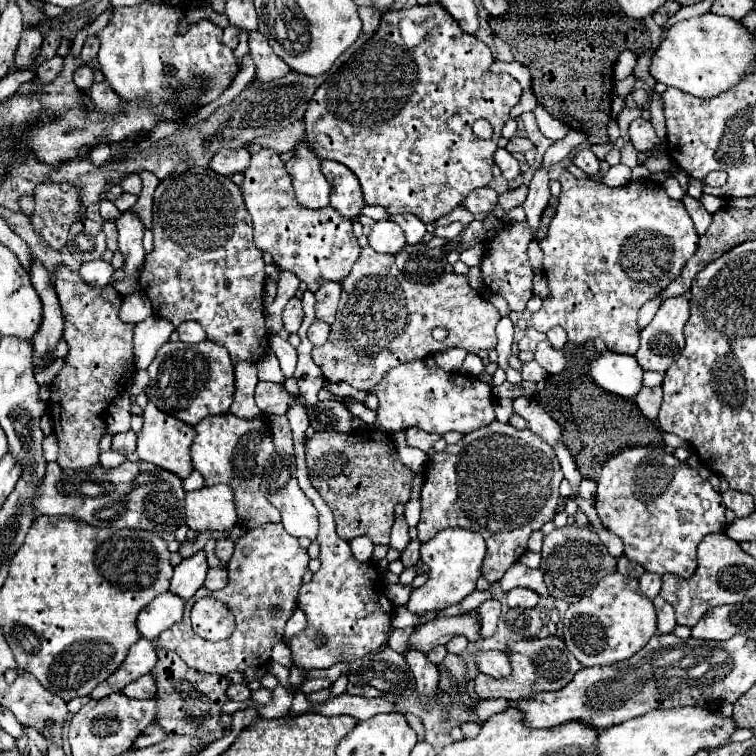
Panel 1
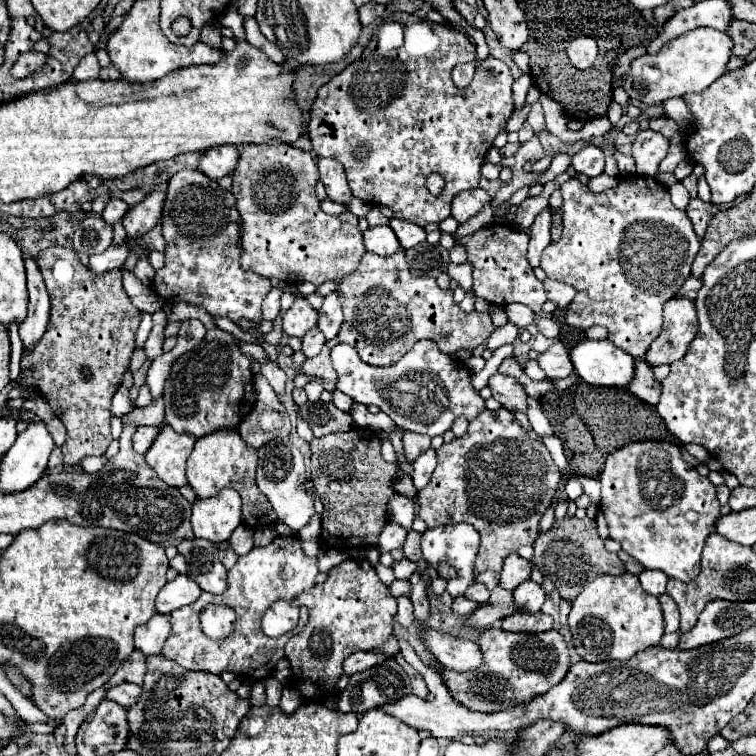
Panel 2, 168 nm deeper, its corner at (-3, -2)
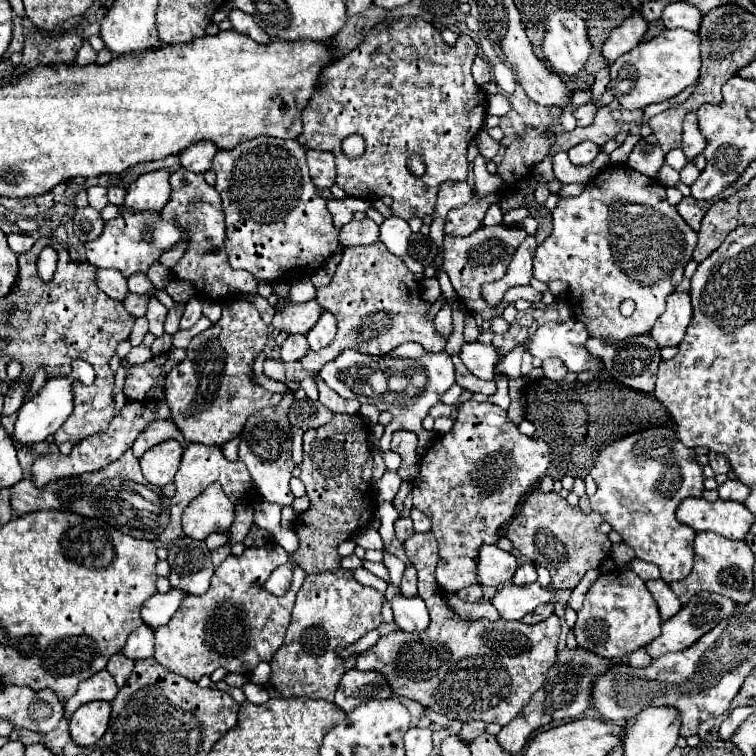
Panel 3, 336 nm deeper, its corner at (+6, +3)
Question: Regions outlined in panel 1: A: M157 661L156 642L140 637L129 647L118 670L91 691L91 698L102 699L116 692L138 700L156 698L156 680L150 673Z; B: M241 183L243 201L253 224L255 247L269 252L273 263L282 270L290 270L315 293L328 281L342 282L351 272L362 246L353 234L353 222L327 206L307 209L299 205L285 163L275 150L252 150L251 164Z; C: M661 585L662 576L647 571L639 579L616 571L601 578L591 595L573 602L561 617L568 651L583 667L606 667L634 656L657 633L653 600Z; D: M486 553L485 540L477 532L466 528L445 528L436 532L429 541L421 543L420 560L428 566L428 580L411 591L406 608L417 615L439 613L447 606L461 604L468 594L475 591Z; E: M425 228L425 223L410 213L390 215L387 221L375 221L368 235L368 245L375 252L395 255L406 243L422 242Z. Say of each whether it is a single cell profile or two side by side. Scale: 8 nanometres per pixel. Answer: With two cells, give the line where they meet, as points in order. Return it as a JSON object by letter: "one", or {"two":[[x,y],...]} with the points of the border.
{"A":{"two":[[149,673],[147,672],[134,679],[122,691]]},"B":"one","C":{"two":[[639,579],[639,588],[652,601]]},"D":"one","E":{"two":[[390,220],[402,230],[406,242]]}}

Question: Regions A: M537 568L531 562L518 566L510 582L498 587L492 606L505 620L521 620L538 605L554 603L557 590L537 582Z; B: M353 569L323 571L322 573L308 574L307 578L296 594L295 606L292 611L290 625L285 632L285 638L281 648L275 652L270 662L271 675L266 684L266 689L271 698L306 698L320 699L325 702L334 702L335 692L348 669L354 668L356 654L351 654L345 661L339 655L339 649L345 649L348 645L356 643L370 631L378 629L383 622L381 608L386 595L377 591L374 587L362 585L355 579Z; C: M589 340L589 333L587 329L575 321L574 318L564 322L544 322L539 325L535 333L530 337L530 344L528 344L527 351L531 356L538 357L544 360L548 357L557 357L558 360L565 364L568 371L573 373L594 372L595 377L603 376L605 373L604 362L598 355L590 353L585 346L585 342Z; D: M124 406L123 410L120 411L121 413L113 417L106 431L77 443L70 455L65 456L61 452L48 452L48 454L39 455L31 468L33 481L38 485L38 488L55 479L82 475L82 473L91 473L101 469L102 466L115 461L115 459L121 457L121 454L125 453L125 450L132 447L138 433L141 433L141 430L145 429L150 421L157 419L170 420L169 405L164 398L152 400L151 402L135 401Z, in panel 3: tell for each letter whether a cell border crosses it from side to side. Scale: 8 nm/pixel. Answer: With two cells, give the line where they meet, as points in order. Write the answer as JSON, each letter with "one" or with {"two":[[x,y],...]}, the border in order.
{"A":{"two":[[510,581],[512,584],[518,585],[536,582]]},"B":"one","C":"one","D":"one"}

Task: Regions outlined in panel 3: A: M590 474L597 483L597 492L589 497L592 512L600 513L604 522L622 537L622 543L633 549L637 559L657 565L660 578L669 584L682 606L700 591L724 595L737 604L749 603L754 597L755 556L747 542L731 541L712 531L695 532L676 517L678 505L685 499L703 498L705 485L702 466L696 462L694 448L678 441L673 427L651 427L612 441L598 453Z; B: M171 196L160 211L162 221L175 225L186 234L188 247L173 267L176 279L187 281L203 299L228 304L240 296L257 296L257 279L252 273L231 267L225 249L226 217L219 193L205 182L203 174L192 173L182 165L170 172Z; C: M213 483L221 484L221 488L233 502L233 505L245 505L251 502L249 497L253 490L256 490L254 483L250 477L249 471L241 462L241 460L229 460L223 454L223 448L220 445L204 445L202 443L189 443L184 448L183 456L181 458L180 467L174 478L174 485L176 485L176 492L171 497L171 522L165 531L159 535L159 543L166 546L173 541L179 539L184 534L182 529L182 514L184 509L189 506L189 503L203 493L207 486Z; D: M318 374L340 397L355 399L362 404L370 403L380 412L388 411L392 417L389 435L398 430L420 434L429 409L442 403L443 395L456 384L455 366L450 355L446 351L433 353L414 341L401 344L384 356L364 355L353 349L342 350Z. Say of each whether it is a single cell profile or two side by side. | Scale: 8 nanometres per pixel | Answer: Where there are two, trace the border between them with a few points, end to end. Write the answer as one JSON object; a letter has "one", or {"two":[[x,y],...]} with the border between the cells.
{"A":{"two":[[696,532],[693,539],[693,562],[690,570],[683,578],[668,583]]},"B":"one","C":"one","D":"one"}

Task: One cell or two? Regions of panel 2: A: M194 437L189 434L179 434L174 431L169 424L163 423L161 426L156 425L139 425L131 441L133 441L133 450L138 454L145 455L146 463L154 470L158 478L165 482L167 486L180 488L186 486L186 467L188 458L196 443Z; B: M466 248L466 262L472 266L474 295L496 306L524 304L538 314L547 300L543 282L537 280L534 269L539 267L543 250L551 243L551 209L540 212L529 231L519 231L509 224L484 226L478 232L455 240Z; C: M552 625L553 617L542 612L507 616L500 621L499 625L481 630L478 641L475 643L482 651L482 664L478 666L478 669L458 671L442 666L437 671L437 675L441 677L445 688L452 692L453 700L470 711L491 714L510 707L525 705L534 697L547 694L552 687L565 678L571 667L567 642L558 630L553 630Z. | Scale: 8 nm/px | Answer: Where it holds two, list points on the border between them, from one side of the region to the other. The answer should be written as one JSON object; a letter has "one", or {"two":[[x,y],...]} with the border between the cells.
{"A":{"two":[[161,426],[146,450],[145,455]]},"B":{"two":[[528,232],[526,258],[533,269]]},"C":{"two":[[499,624],[508,631],[536,632],[552,629]]}}

